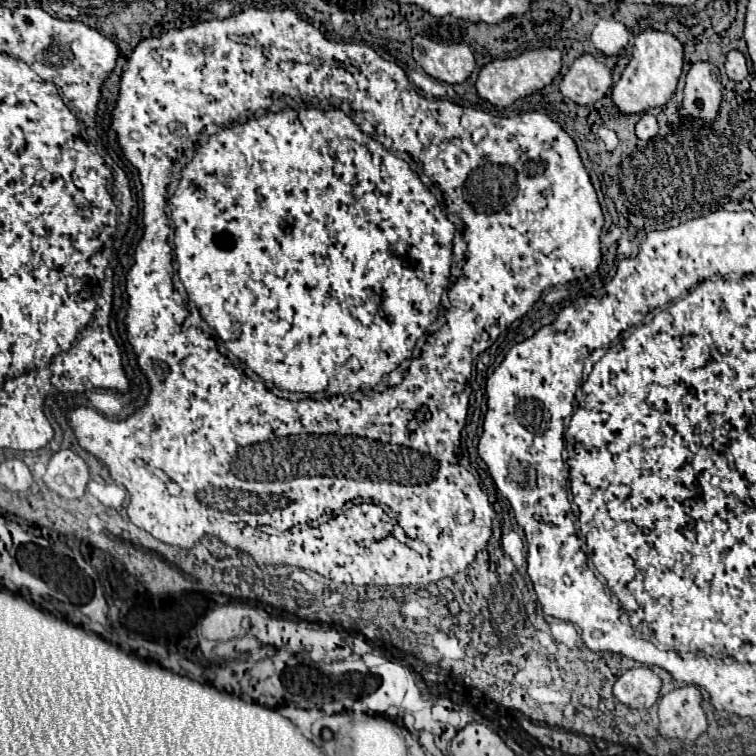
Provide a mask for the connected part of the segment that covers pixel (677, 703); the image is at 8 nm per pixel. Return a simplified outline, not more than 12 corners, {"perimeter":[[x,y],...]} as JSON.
{"perimeter":[[697,686],[659,700],[661,734],[695,740],[707,730]]}

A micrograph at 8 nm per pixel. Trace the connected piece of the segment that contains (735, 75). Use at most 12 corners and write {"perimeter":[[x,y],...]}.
{"perimeter":[[739,50],[727,54],[725,74],[735,82],[747,76],[747,60]]}

